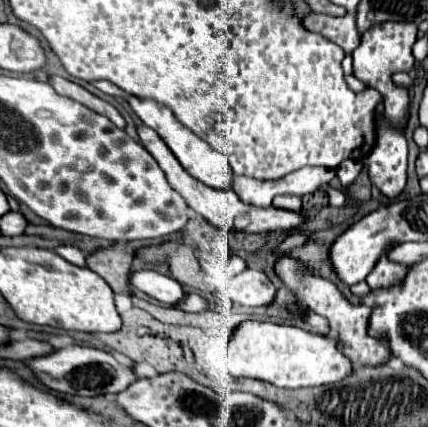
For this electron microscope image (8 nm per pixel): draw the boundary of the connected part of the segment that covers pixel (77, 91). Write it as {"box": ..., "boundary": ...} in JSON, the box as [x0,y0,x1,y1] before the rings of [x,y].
{"box":[49,77,125,129],"boundary":[[[49,77],[49,83],[51,83],[51,87],[53,87],[59,95],[69,97],[69,99],[73,99],[73,101],[79,101],[81,105],[89,107],[91,111],[95,111],[95,113],[105,115],[107,119],[111,119],[119,129],[125,129],[125,119],[121,117],[121,113],[119,113],[111,103],[107,103],[107,101],[99,99],[97,95],[89,93],[85,87],[73,83],[73,81],[65,79],[65,77]]]}

